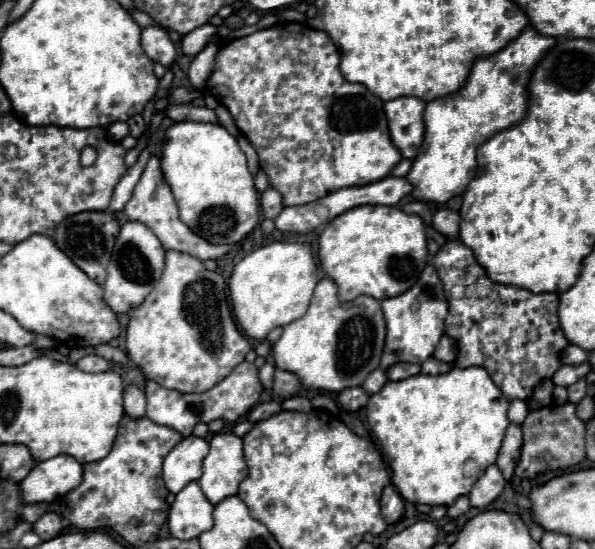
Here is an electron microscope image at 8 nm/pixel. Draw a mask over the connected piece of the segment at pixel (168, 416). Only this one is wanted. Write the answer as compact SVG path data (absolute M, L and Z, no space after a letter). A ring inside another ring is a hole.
M250 362L238 364L238 368L234 368L234 372L228 378L224 378L212 390L206 390L202 394L180 394L176 390L162 388L160 384L148 380L146 382L146 416L160 426L168 426L180 432L182 436L190 436L192 428L198 422L208 424L210 420L216 420L216 418L236 422L240 420L240 416L244 418L246 412L258 402L260 392L262 392L262 384L258 380L258 370Z

